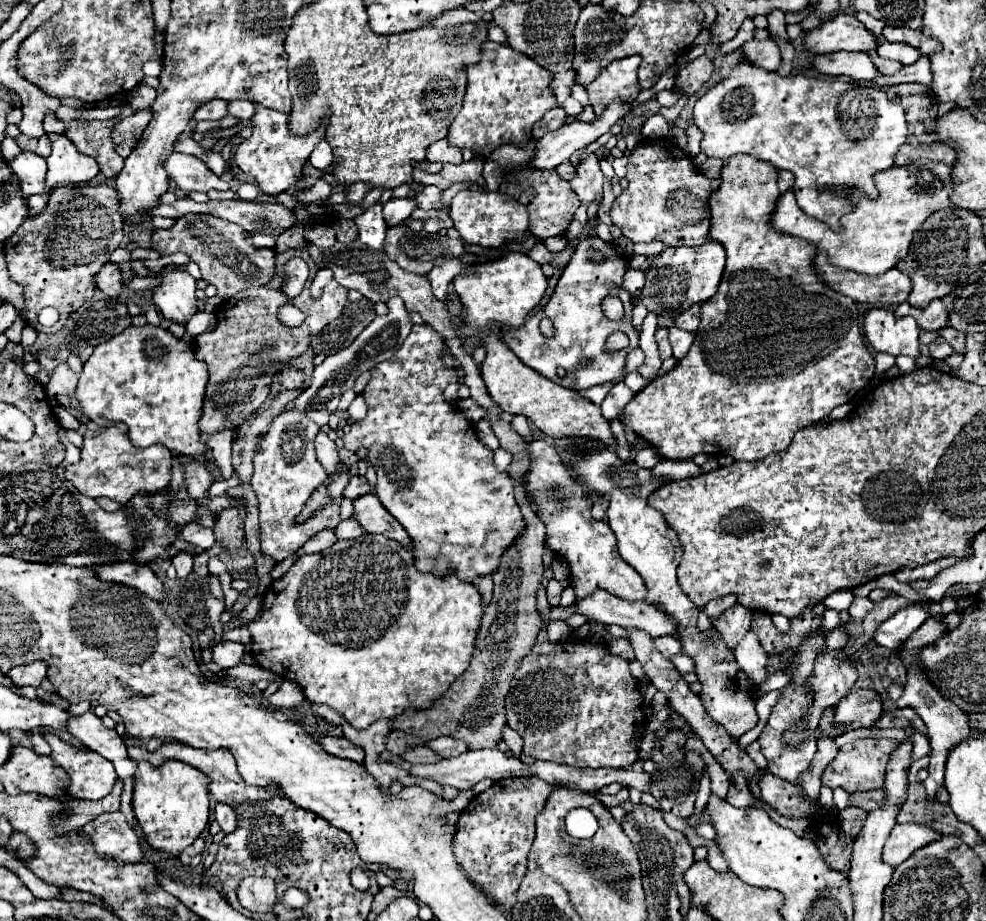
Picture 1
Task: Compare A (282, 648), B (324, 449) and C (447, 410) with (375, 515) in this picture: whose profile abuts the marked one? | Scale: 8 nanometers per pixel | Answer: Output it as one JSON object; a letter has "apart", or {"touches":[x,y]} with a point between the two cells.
{"A":{"touches":[390,539]},"B":"apart","C":{"touches":[395,518]}}

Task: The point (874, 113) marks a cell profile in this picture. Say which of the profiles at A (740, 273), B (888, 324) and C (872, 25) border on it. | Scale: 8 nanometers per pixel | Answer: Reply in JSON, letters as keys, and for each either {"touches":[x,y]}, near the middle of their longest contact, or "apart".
{"A":{"touches":[755,156]},"B":"apart","C":"apart"}

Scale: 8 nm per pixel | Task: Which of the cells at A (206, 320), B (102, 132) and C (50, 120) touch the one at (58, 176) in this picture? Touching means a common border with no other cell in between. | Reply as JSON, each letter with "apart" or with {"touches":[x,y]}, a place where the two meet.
{"A":"apart","B":{"touches":[82,152]},"C":{"touches":[56,133]}}

